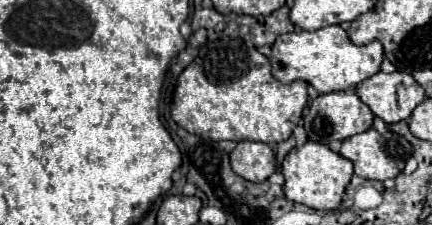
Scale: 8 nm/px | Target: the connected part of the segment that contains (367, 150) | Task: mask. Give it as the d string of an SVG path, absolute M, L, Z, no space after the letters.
M367 129L345 139L339 153L353 163L355 175L385 181L395 179L403 171L413 149L409 141L397 133L391 133L391 139L385 139L375 129Z

